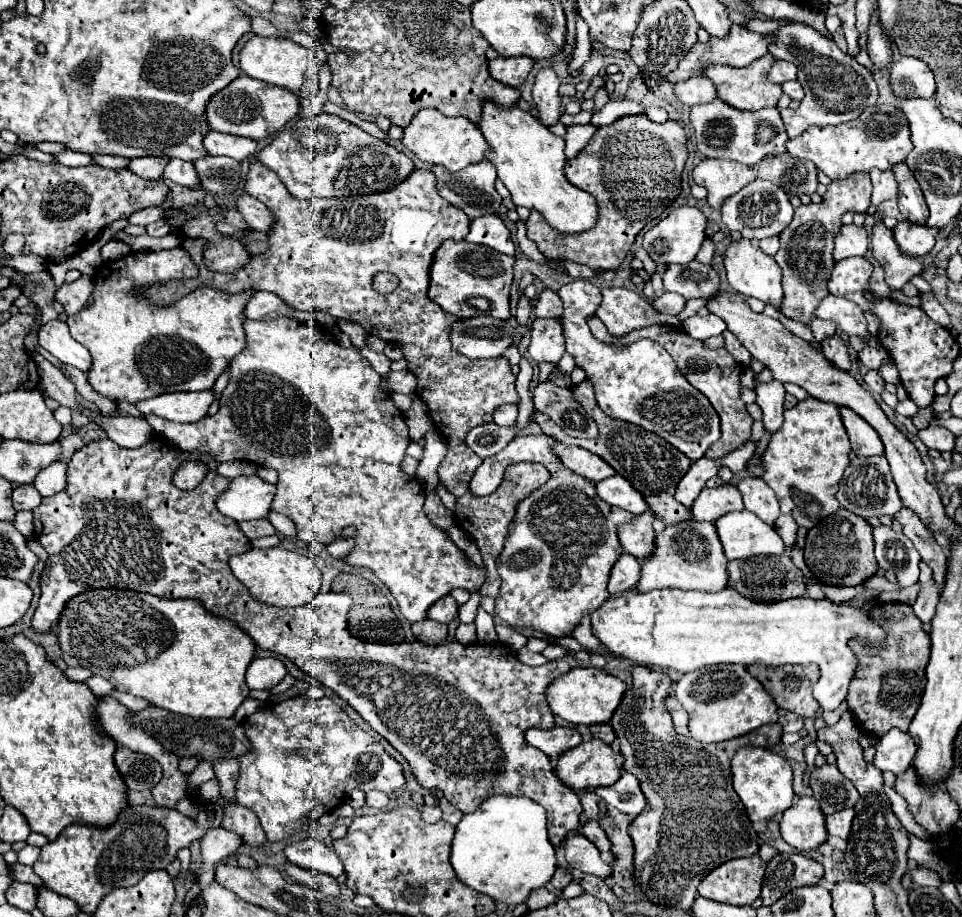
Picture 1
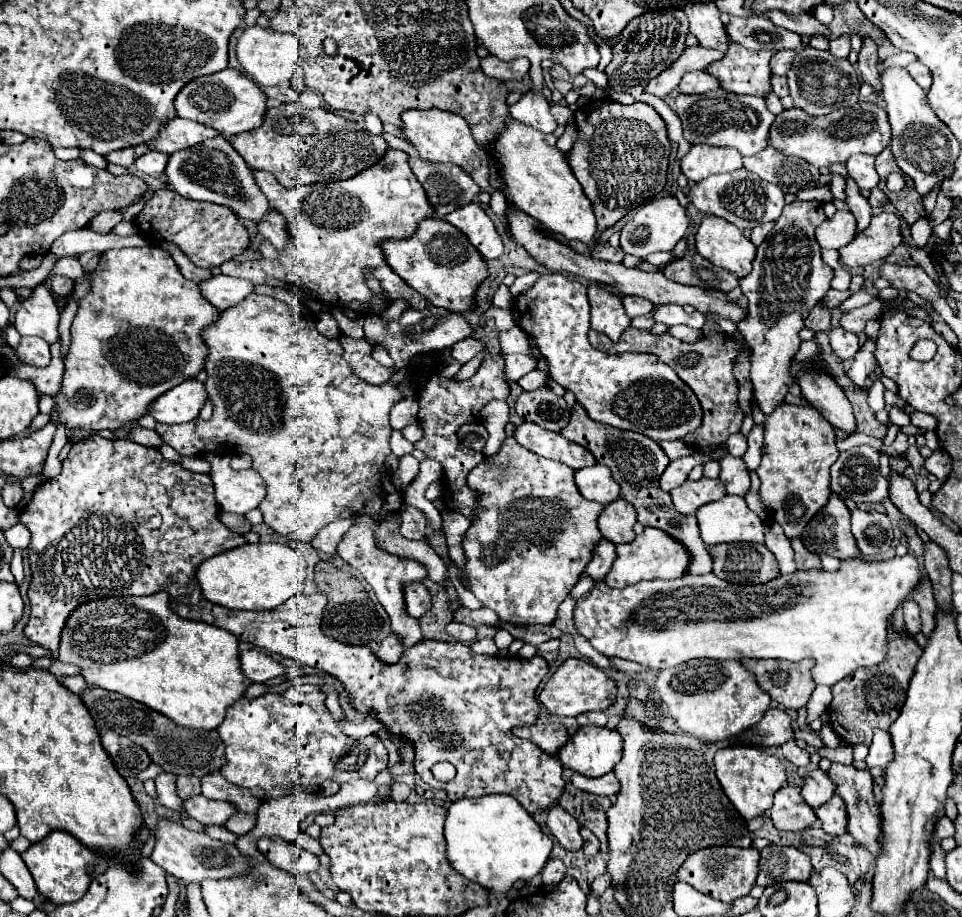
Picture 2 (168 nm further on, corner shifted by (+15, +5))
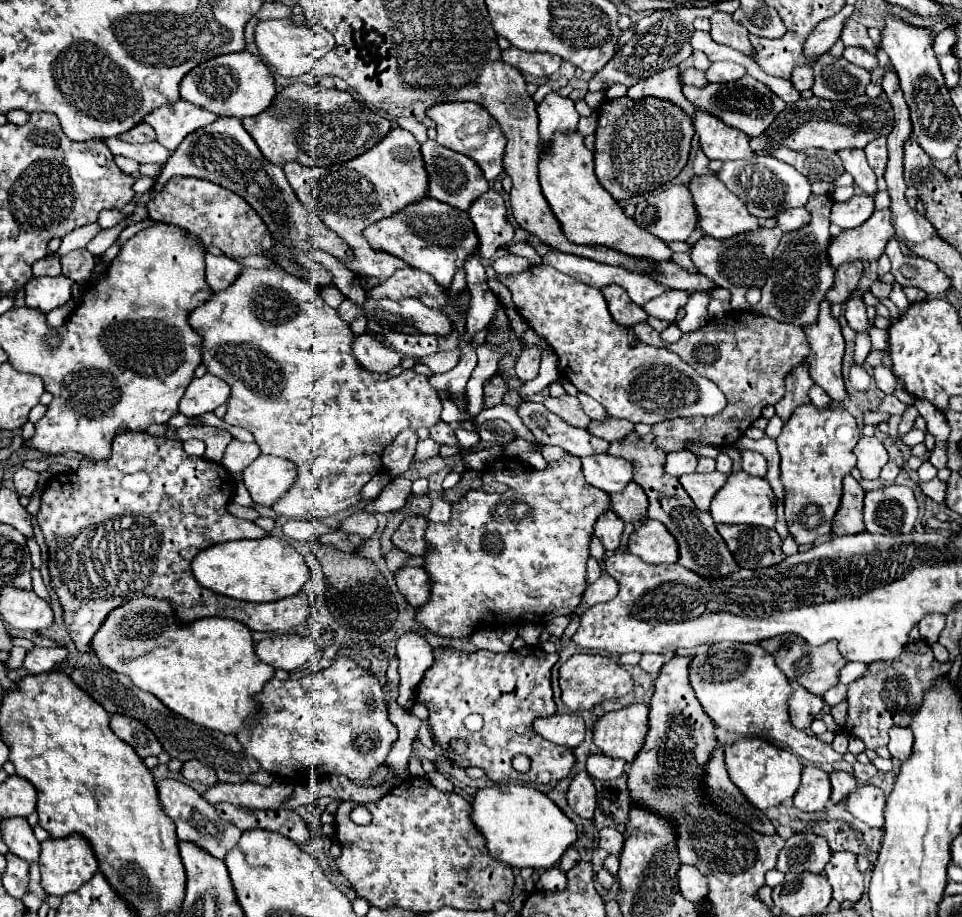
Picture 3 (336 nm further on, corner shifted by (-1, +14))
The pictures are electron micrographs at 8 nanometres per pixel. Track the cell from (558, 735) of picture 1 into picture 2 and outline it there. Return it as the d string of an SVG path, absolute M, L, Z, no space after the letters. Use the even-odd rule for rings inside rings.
M534 723L530 727L514 727L512 733L520 739L528 739L536 743L548 755L556 755L570 737L562 723L548 723L548 725Z

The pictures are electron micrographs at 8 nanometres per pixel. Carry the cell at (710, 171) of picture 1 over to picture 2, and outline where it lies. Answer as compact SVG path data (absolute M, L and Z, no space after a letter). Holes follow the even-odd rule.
M692 145L690 151L680 161L680 171L688 181L702 181L710 175L730 173L742 167L742 155L736 149L728 147L704 147Z

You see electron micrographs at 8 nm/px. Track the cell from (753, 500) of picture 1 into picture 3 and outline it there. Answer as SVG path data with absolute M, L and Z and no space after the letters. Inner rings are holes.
M740 452L742 454L742 468L752 476L766 474L766 460L758 452Z

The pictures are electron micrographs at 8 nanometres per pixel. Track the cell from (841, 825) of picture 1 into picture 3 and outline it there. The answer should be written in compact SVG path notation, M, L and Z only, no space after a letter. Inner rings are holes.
M860 786L846 798L846 806L852 816L860 818L868 826L884 826L884 804L886 794L876 786Z

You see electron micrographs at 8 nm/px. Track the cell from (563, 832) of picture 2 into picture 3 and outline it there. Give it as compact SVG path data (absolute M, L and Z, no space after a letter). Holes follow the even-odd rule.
M588 772L574 774L566 796L568 796L570 808L576 814L592 820L592 814L594 814L594 808L596 808L596 790L594 790L594 784L592 784L592 778L590 778Z

